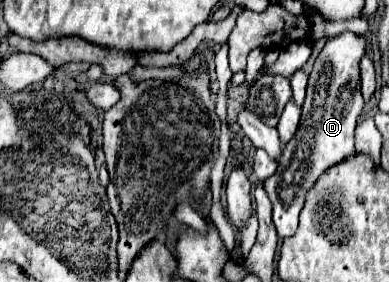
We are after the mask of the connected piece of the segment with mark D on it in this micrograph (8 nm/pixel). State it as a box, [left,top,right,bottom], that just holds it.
[264,31,368,239]

